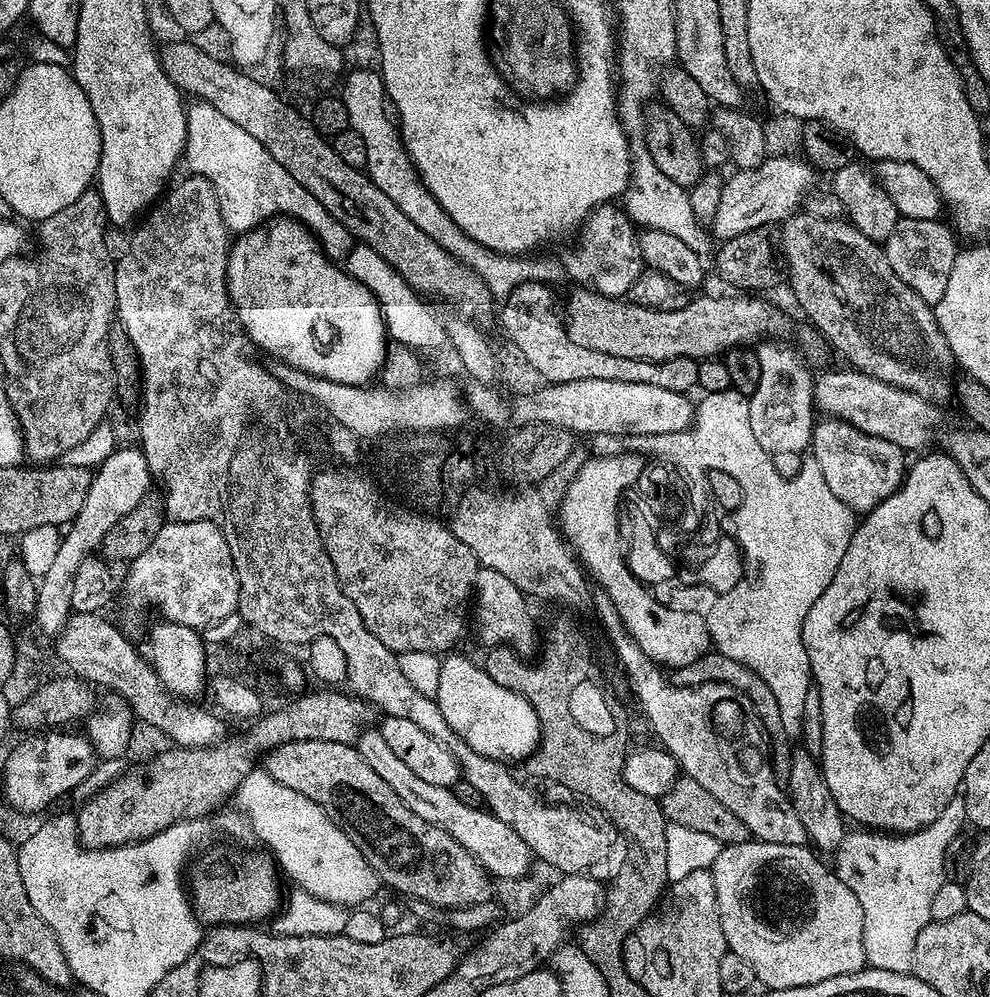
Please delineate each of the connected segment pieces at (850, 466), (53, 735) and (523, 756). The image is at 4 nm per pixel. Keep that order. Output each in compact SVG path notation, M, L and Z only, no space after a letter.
M820 418L815 421L812 429L810 456L818 462L822 474L826 477L826 486L830 486L830 494L834 494L834 498L838 498L847 508L851 508L857 514L867 514L871 508L878 506L886 498L890 498L890 494L899 490L906 475L905 449L894 446L894 442L874 438L850 426L845 420Z
M44 730L29 735L8 756L4 764L4 791L2 796L9 808L17 813L40 812L59 796L67 797L91 774L98 763L96 751L87 735L75 736L70 730Z
M448 654L440 661L438 690L435 702L442 710L442 718L450 725L450 730L486 758L501 762L523 762L540 746L540 723L538 714L526 698L506 686L498 686L494 678L472 660L464 656Z

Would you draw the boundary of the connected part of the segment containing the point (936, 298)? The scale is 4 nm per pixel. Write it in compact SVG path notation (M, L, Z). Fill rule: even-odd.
M901 218L894 226L894 234L883 241L884 256L890 262L890 270L922 298L922 302L935 306L946 294L946 282L950 282L950 270L958 251L958 236L943 219Z

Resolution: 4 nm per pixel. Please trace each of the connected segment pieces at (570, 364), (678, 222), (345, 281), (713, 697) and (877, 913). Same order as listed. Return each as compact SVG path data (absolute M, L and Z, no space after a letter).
M536 280L526 282L518 286L508 297L503 299L504 309L499 309L498 320L504 327L506 335L512 339L515 350L533 372L540 375L541 381L548 384L565 384L566 382L578 382L588 378L602 378L606 382L646 382L650 386L662 386L662 390L674 390L675 392L691 393L691 388L700 380L701 365L688 356L675 356L669 360L639 360L638 358L614 358L614 354L602 354L598 350L590 350L586 346L578 346L568 337L562 312L556 309L556 300L552 297L553 289L546 284L540 284Z
M628 116L620 117L620 125L624 127L632 151L632 182L624 191L622 207L633 224L641 229L649 228L660 230L662 234L672 234L679 241L686 242L686 246L690 246L694 254L702 258L707 257L707 252L711 253L714 248L713 237L694 218L694 210L690 210L688 189L662 174L658 162L654 162L652 152L646 146L644 133L640 131L640 117L642 116L636 116L636 120L628 120Z
M273 218L267 224L262 224L258 228L253 228L250 232L237 235L232 249L228 255L228 296L232 300L232 305L236 308L236 317L240 319L240 325L248 333L248 339L253 345L256 344L264 351L269 352L268 356L296 367L306 374L316 375L318 378L328 379L330 382L346 383L353 385L367 385L377 379L378 373L383 369L386 359L386 329L384 326L384 315L380 312L380 304L376 300L376 295L362 282L358 282L339 263L328 259L324 249L321 248L319 240L313 236L307 224L301 224L298 220L291 218Z
M593 601L593 613L596 612L599 620L602 622L612 644L616 650L620 662L624 665L626 678L630 688L644 712L653 732L661 747L672 748L672 757L678 761L683 775L691 777L698 786L702 786L726 810L731 810L736 817L742 821L749 837L761 840L764 844L781 844L782 846L798 846L799 844L808 844L808 835L806 828L798 819L798 814L794 810L791 799L783 787L774 782L765 784L739 784L736 782L736 776L726 774L718 748L714 742L714 736L710 734L710 724L708 717L710 709L714 702L720 698L726 698L732 694L730 688L726 686L706 686L704 690L688 692L682 690L678 694L676 690L670 688L670 678L664 676L663 669L652 662L641 647L634 642L634 638L624 628L621 616L618 614L618 608L614 604Z
M963 795L950 798L946 810L917 832L889 834L879 830L845 831L834 853L836 877L858 898L864 919L864 958L867 967L911 973L918 934L933 923L930 902L945 882L946 846L965 831L968 815Z

